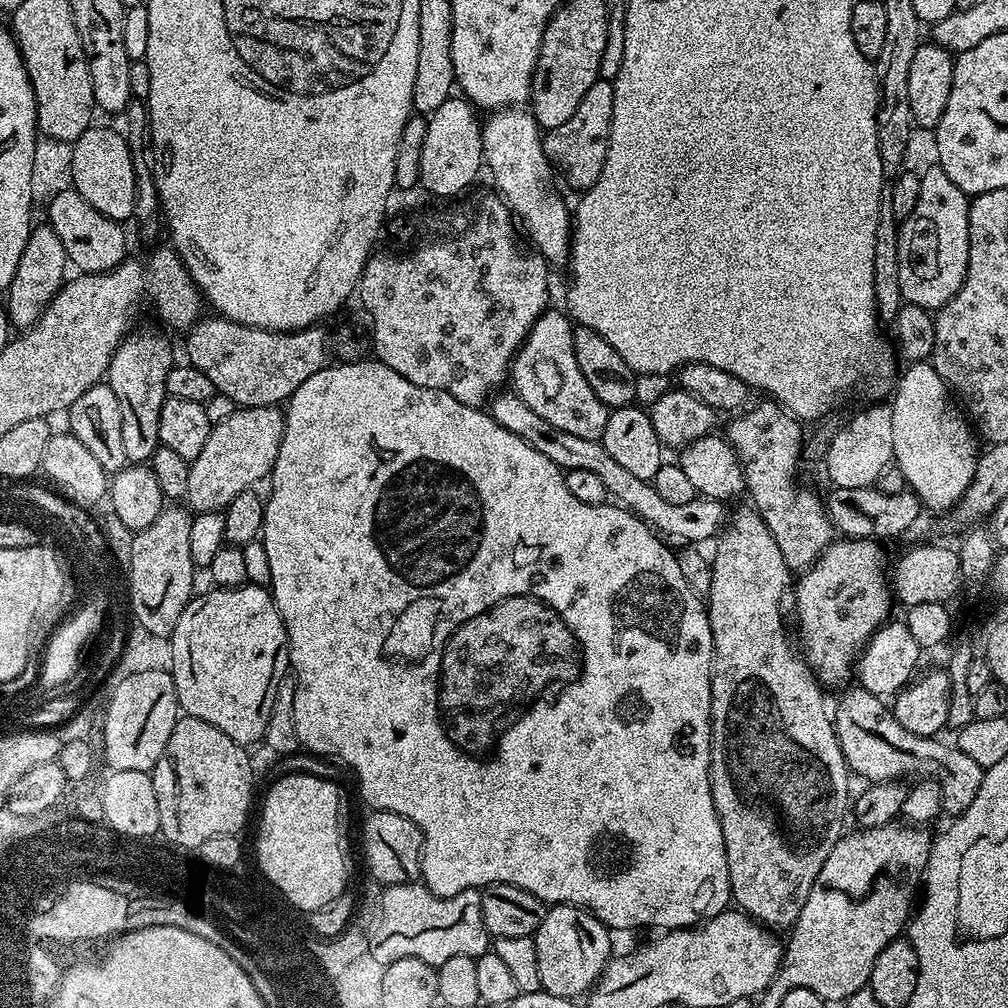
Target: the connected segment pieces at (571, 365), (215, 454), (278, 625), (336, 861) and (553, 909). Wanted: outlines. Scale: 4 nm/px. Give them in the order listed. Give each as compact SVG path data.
M546 310L536 319L528 331L524 345L517 350L510 369L511 387L520 395L522 402L534 410L534 414L542 414L542 418L546 418L546 422L553 426L558 426L558 430L566 430L577 438L599 440L606 430L610 409L600 401L598 394L594 394L594 390L590 390L590 382L586 382L586 378L582 378L582 370L578 370L578 358L574 358L573 321L563 311L552 311Z
M258 406L257 408L237 407L236 412L229 414L225 420L217 419L210 430L210 438L206 438L206 446L188 466L190 482L186 486L184 500L193 513L219 512L228 507L238 494L255 489L259 480L269 479L274 462L278 458L278 446L284 433L284 412L276 406Z
M244 584L240 588L217 588L205 596L193 595L174 626L170 641L173 664L170 669L176 687L176 700L181 713L202 718L210 726L218 726L222 734L245 746L263 741L270 710L278 707L278 682L289 675L288 635L282 618L272 601L271 591L258 584Z
M294 772L290 776L280 776L268 788L264 796L264 809L260 812L260 829L256 832L256 860L260 876L272 876L276 880L277 888L284 888L296 904L304 904L304 908L316 908L316 904L324 904L324 900L332 900L332 896L338 898L348 887L348 864L344 861L344 844L340 841L340 792L331 784L331 779L322 776L311 776L305 772Z
M575 904L551 905L534 933L541 989L569 998L580 998L591 992L614 955L612 936L610 929L585 908L578 908Z

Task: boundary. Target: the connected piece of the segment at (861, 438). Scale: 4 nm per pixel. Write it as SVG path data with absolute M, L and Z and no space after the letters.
M876 404L873 408L864 408L848 425L837 427L836 436L830 442L826 465L831 482L838 488L870 488L875 485L878 474L886 470L893 463L892 451L894 450L894 433L892 428L891 407Z

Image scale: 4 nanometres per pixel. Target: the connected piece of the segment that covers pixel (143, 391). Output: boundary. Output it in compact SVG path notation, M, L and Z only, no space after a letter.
M152 328L136 331L129 331L114 350L106 377L110 390L114 390L114 398L118 398L118 410L122 414L122 450L126 450L128 464L151 461L154 450L161 447L158 414L162 410L162 402L169 397L166 374L170 374L174 363L172 344L162 333Z

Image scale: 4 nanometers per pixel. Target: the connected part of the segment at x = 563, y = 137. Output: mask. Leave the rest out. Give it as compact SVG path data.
M601 78L594 82L594 86L590 86L590 90L586 90L586 98L582 98L570 122L562 122L562 126L547 129L543 133L544 155L550 158L551 163L559 171L560 168L564 171L570 187L586 190L594 186L594 182L598 182L598 174L602 174L602 166L606 166L606 150L610 146L610 122L613 110L612 80Z

